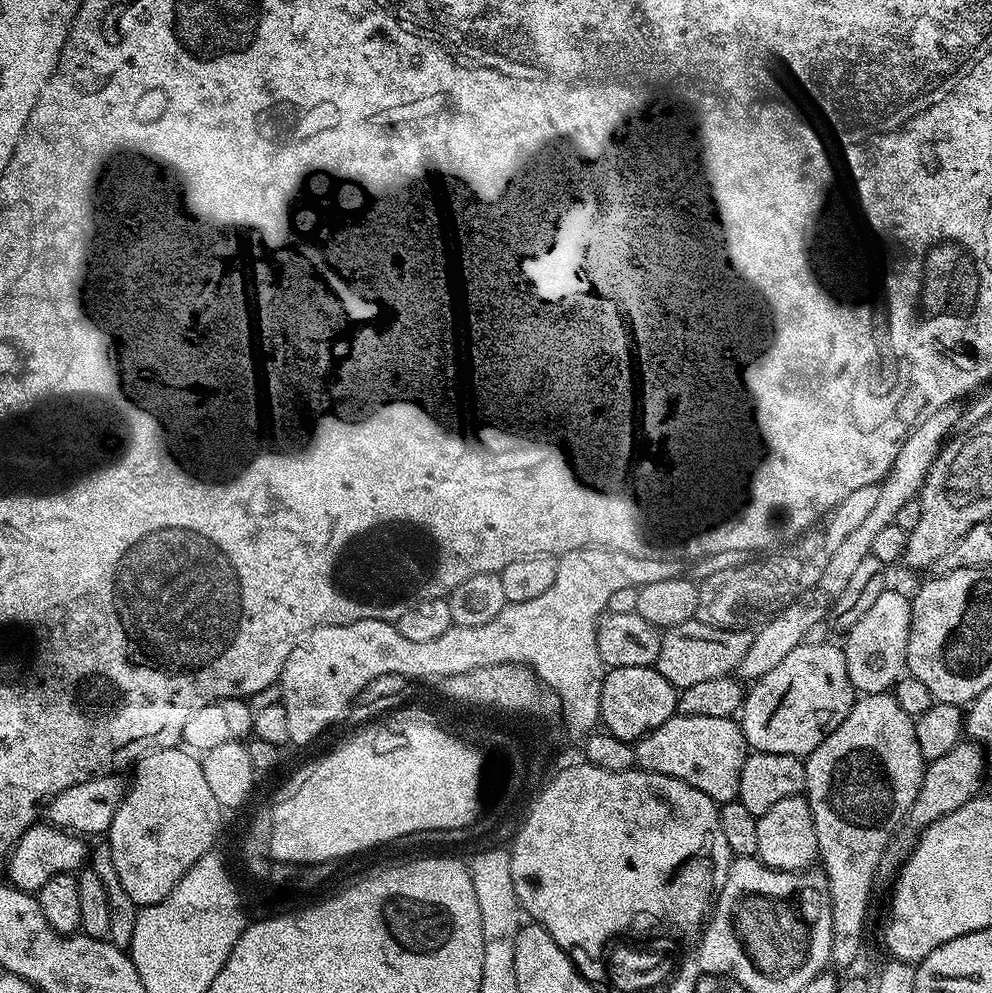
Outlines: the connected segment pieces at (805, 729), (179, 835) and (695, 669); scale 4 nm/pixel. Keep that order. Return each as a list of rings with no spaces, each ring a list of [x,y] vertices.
[[[802,643],[770,674],[761,680],[755,681],[747,689],[744,697],[744,706],[738,716],[738,723],[749,749],[770,754],[790,754],[807,758],[822,741],[835,731],[842,721],[851,712],[852,705],[857,701],[858,693],[852,687],[850,674],[846,674],[846,654],[839,643],[805,644]]]
[[[183,747],[157,748],[156,751],[148,752],[145,756],[141,756],[139,760],[135,761],[135,768],[136,773],[133,774],[132,780],[130,776],[130,783],[127,785],[124,793],[124,801],[118,806],[118,810],[108,827],[106,843],[112,851],[114,870],[118,870],[118,882],[122,882],[122,890],[126,890],[126,894],[130,894],[130,898],[134,898],[137,906],[161,904],[174,890],[174,886],[178,886],[178,882],[190,870],[190,866],[194,866],[194,862],[198,862],[198,858],[202,858],[206,853],[213,851],[215,844],[212,843],[215,842],[216,835],[220,832],[222,809],[218,798],[214,798],[213,792],[210,791],[210,785],[206,782],[206,774],[202,774],[200,760],[191,751],[185,750]]]
[[[693,618],[667,629],[661,635],[654,666],[662,678],[666,678],[666,682],[673,684],[677,690],[695,686],[697,682],[707,682],[710,678],[730,676],[739,669],[742,658],[746,658],[752,637],[753,633],[743,628],[722,630]]]

